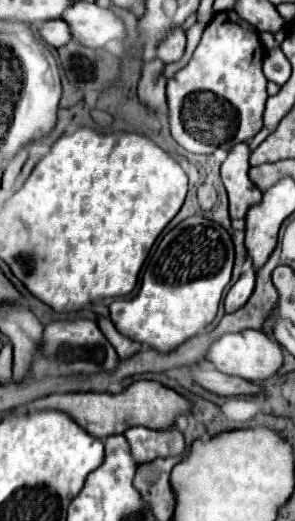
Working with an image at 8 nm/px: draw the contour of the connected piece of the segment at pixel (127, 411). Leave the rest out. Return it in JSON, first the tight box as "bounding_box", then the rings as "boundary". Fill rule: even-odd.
{"bounding_box":[26,380,190,438],"boundary":[[[140,380],[128,386],[120,394],[98,394],[98,392],[70,392],[70,394],[48,394],[44,398],[38,398],[30,402],[26,412],[32,410],[60,410],[68,416],[72,416],[88,434],[94,438],[106,438],[112,434],[122,434],[124,430],[132,426],[146,426],[154,430],[164,430],[174,424],[178,414],[184,414],[190,410],[190,402],[182,398],[178,392],[158,384],[158,382],[148,382]]]}

